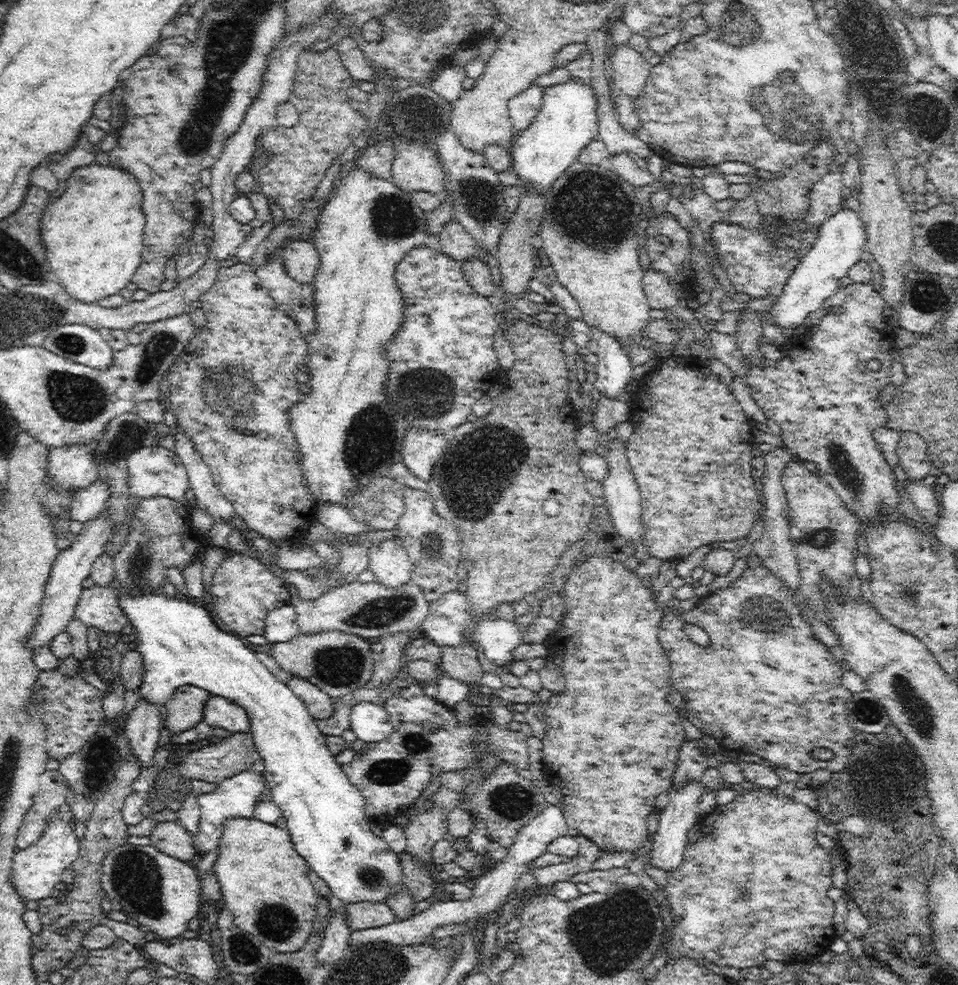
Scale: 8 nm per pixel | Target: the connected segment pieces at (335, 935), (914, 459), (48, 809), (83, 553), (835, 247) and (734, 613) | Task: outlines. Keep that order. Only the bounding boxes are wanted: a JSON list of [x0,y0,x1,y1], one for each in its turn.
[[316,908,353,964],[897,431,933,481],[15,769,66,850],[26,509,113,650],[766,207,866,331],[658,567,855,779]]

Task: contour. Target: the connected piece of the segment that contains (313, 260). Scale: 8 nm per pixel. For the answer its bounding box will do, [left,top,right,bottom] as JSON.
[277,237,319,284]

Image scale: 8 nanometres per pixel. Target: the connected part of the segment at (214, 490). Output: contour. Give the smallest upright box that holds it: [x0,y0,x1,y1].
[173,426,236,522]

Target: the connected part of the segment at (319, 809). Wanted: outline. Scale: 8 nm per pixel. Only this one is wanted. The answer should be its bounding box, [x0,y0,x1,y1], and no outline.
[120,592,409,905]

